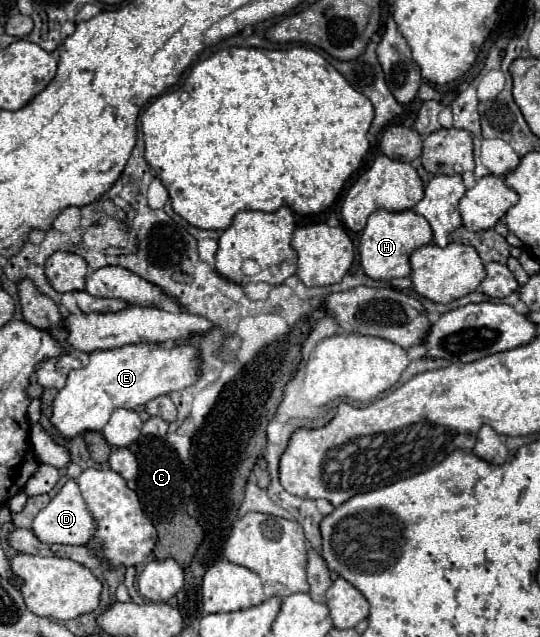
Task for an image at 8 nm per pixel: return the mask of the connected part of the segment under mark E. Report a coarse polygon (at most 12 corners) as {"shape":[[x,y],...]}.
{"shape":[[192,345],[94,351],[68,373],[50,423],[102,431],[198,379]]}

